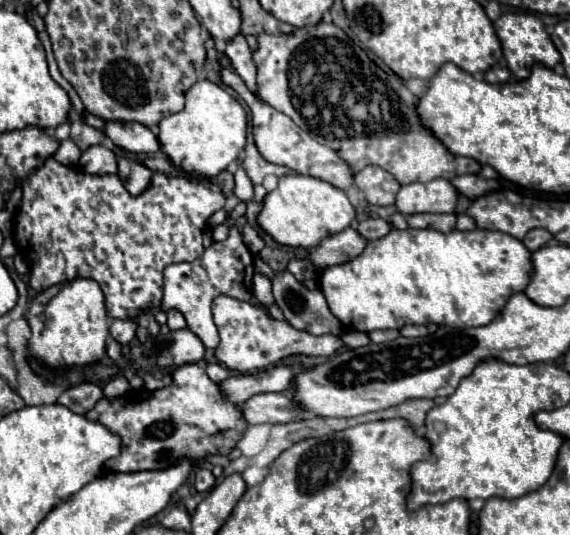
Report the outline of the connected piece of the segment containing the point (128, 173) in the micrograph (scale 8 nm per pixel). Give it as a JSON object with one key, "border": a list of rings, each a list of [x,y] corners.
{"border":[[[118,157],[118,177],[130,195],[142,195],[152,183],[154,171],[140,157]]]}

